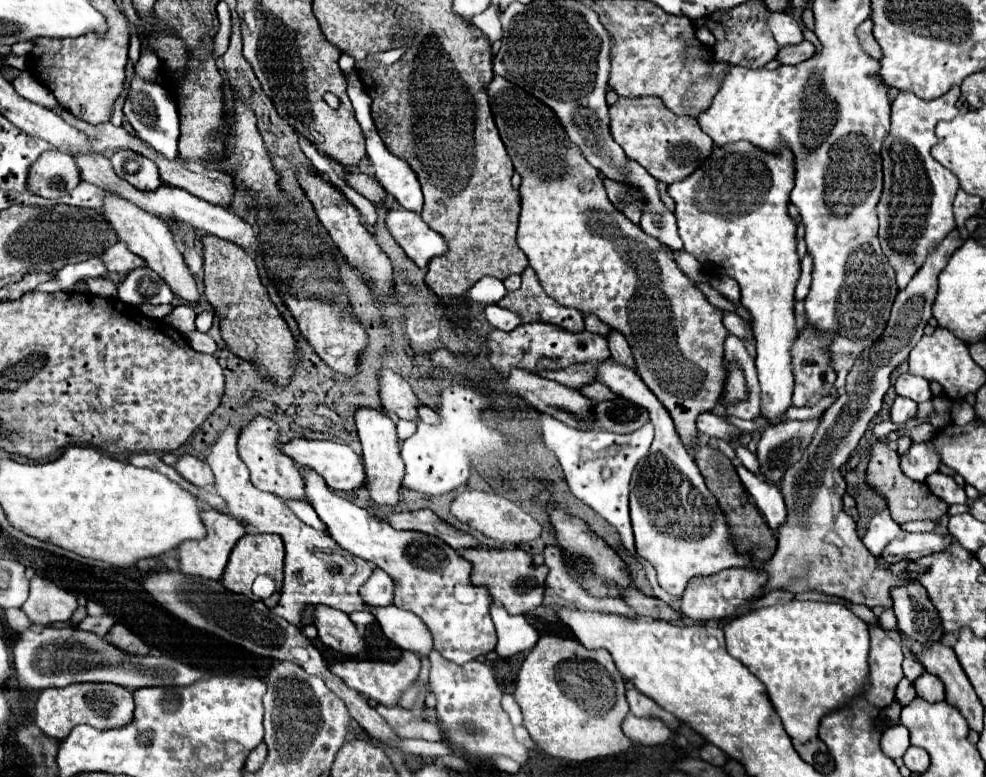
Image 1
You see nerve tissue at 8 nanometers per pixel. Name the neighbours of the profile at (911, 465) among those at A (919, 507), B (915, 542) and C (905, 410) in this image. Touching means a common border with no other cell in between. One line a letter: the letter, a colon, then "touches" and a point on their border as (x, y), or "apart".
A: touches (906, 474)
B: apart
C: apart

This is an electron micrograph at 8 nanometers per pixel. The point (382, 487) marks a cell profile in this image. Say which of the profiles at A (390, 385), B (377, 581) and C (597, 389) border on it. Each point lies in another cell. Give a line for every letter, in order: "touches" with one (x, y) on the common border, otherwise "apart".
A: touches (390, 414)
B: apart
C: apart

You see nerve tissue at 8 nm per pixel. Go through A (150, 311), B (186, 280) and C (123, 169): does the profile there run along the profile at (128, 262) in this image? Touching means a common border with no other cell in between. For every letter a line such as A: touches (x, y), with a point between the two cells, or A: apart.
A: apart
B: touches (132, 252)
C: apart

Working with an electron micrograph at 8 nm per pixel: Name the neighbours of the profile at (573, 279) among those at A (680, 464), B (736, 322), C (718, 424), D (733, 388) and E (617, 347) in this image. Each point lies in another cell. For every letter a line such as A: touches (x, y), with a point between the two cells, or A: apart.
A: touches (665, 408)
B: touches (722, 321)
C: touches (695, 422)
D: touches (723, 388)
E: touches (628, 344)

